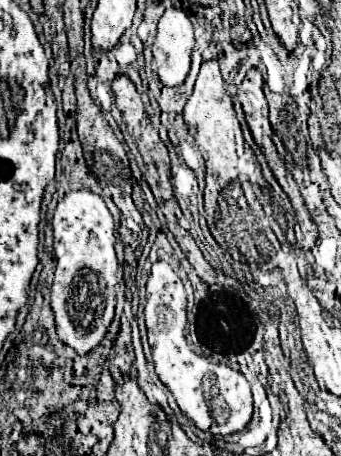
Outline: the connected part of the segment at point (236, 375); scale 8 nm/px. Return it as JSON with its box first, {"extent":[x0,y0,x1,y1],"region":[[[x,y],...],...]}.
{"extent":[146,261,252,435],"region":[[[164,261],[152,263],[152,271],[146,283],[146,327],[148,343],[156,363],[160,381],[174,395],[180,411],[202,431],[214,435],[230,435],[242,431],[252,419],[252,393],[250,383],[240,371],[228,365],[214,365],[204,357],[198,357],[184,337],[186,327],[186,293],[178,273]]]}

